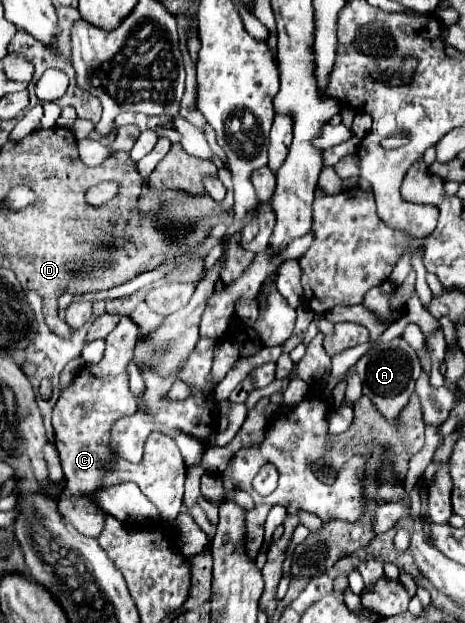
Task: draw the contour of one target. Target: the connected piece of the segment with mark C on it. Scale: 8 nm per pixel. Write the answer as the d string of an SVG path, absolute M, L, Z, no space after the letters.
M121 317L117 327L107 335L105 355L97 365L83 365L69 387L59 395L53 407L55 447L61 457L63 473L67 479L65 489L59 495L61 515L83 535L99 537L105 513L95 503L99 489L113 487L117 483L137 483L143 495L159 507L159 513L167 521L175 521L179 507L183 505L183 481L185 463L179 447L167 435L151 433L145 443L145 453L139 463L129 463L117 457L111 449L111 429L117 419L133 415L137 403L131 401L127 367L133 361L133 349L137 343L137 327L131 319Z

